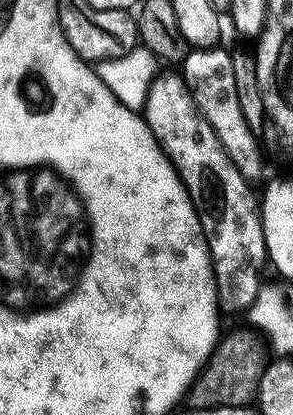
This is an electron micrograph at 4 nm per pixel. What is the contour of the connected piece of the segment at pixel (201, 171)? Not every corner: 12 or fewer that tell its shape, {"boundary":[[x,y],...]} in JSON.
{"boundary":[[180,73],[143,117],[197,210],[218,311],[253,307],[261,207]]}

